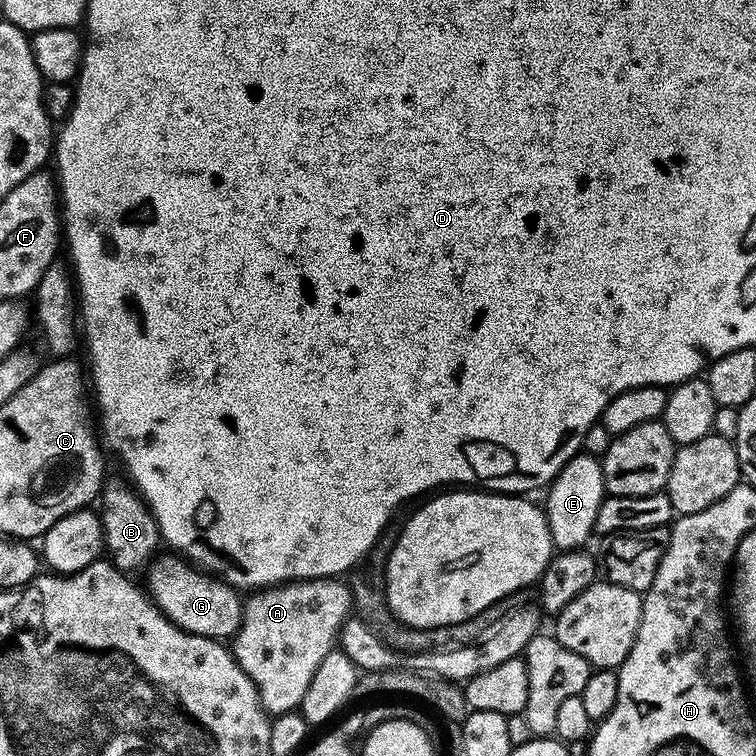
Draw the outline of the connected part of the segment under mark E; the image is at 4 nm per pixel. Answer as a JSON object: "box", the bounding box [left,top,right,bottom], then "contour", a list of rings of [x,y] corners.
{"box":[543,454,604,553],"contour":[[[577,454],[569,458],[547,489],[548,501],[543,501],[544,515],[548,517],[553,545],[561,553],[585,547],[592,532],[597,531],[596,519],[604,505],[604,470],[601,461],[589,454]]]}

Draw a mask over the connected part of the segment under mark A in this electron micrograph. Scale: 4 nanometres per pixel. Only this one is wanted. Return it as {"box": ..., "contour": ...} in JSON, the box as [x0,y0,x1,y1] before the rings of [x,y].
{"box":[230,578,352,718],"contour":[[[321,578],[319,580],[293,580],[286,584],[277,584],[253,591],[252,597],[243,601],[244,617],[240,623],[240,628],[236,635],[230,641],[230,651],[232,657],[238,662],[238,666],[242,666],[242,670],[248,673],[248,677],[254,682],[254,686],[260,695],[260,705],[264,707],[264,711],[268,713],[269,717],[275,718],[278,716],[285,716],[287,712],[296,712],[300,704],[304,700],[306,690],[310,686],[310,682],[314,678],[314,674],[318,670],[318,666],[322,666],[322,662],[326,658],[326,654],[330,654],[337,647],[338,637],[340,635],[341,627],[347,623],[352,612],[352,592],[343,584],[343,579],[340,578]]]}

